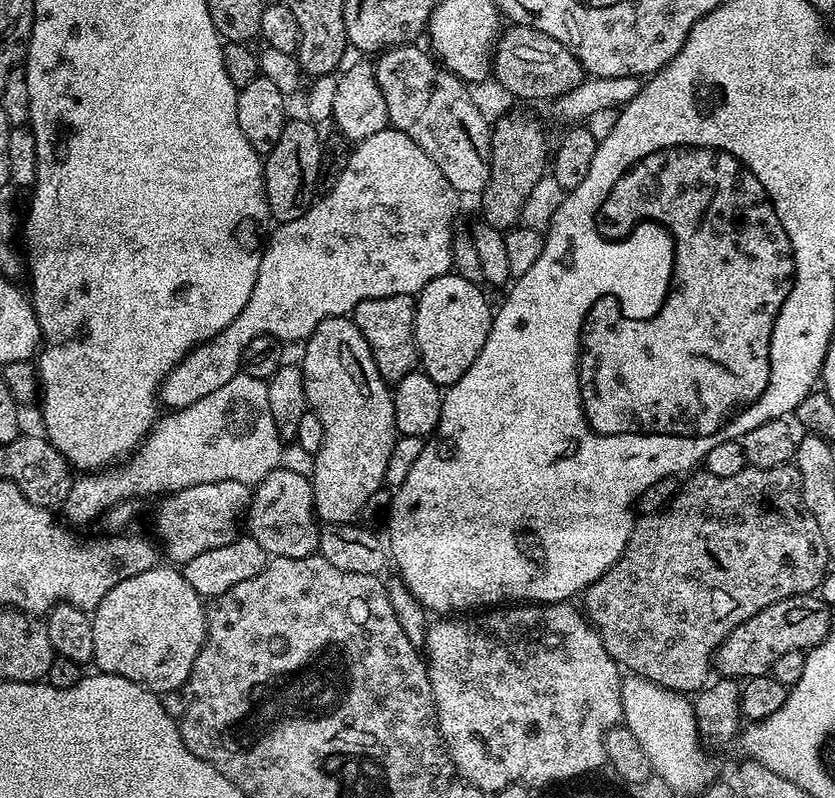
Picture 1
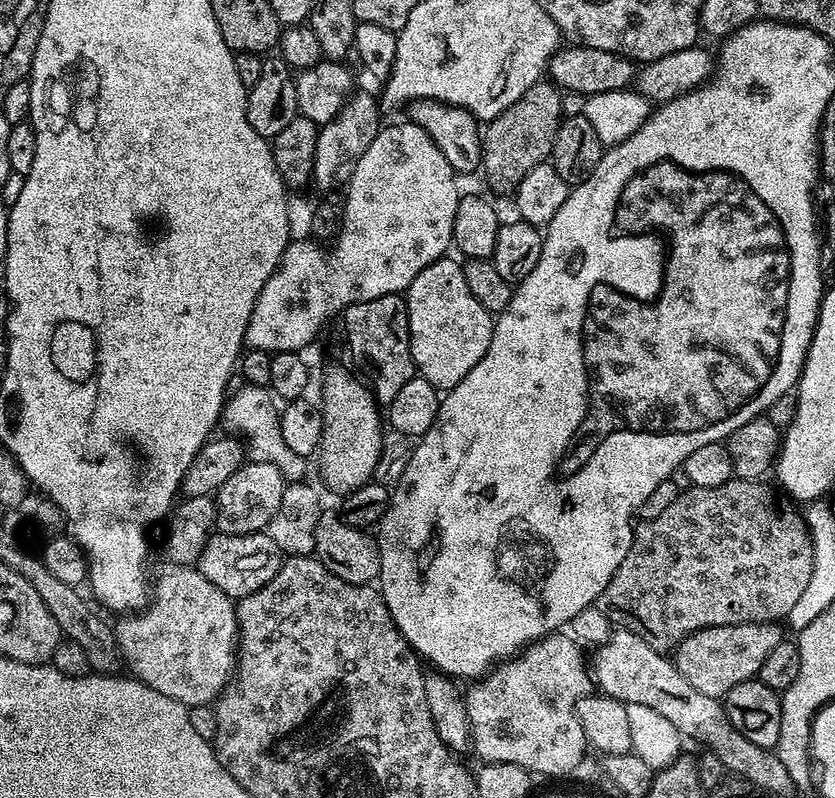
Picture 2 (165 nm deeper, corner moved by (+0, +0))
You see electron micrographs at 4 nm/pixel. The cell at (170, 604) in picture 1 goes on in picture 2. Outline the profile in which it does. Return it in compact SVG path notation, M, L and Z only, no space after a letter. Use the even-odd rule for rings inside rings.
M176 566L160 581L155 581L154 595L147 608L123 617L114 631L117 646L123 663L132 672L131 675L141 680L146 686L174 698L178 702L195 706L211 705L228 687L236 671L238 659L238 629L236 626L236 605L233 597L228 596L214 582L206 582L202 574L192 566Z

